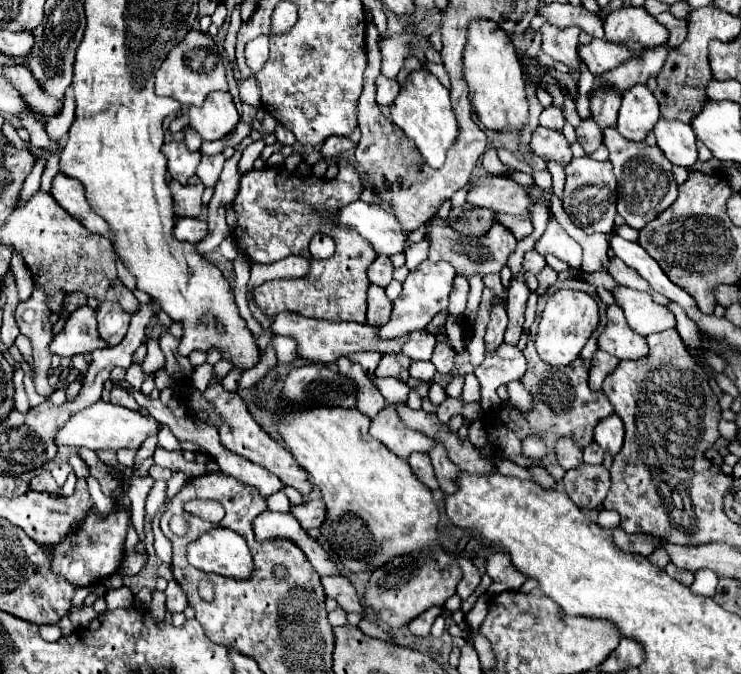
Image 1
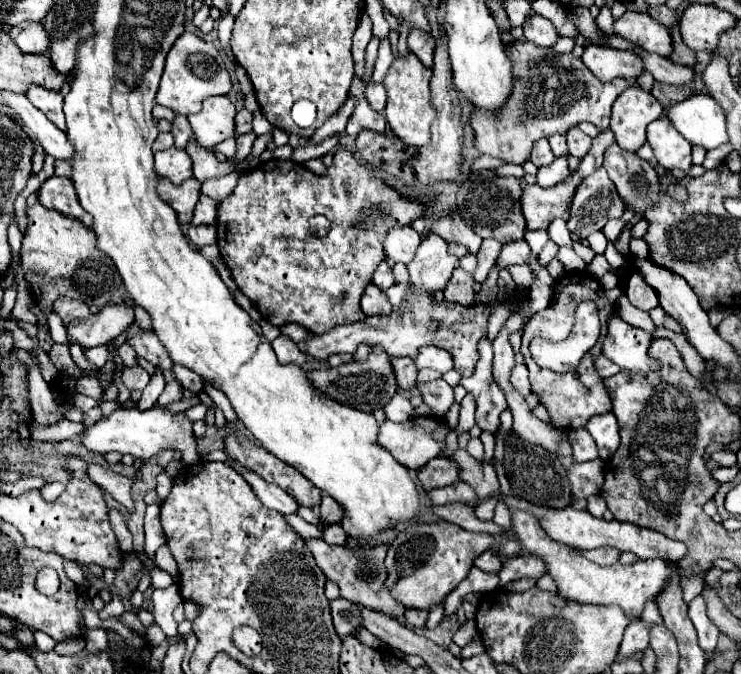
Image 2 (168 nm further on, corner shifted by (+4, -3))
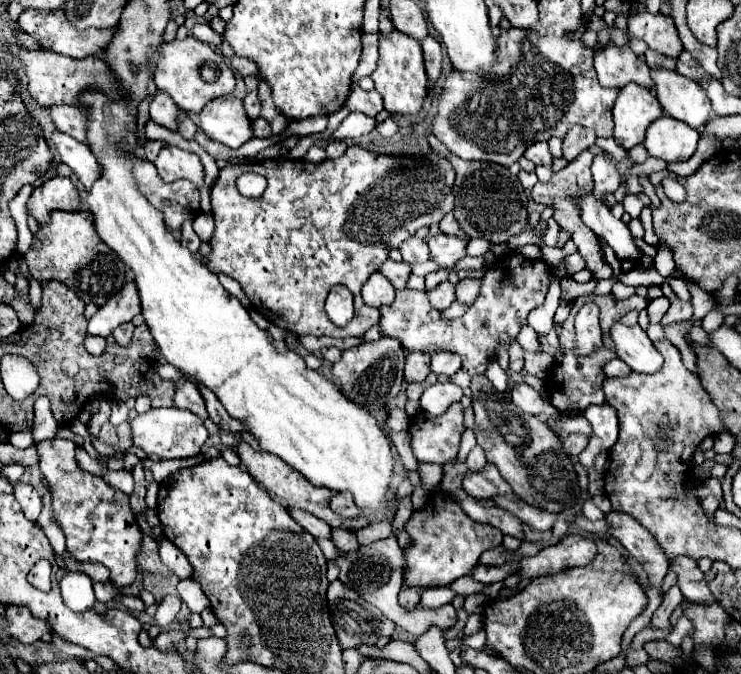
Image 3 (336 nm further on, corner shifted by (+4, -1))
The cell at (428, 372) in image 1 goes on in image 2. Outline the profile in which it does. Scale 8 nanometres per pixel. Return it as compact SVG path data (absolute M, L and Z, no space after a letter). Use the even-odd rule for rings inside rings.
M443 379L423 383L417 389L421 391L421 397L429 405L431 413L437 417L443 417L449 411L449 407L453 405L453 389Z

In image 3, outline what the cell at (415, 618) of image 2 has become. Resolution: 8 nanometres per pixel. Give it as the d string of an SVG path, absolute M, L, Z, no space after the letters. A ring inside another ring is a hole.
M403 587L401 593L399 593L399 603L401 607L405 609L415 609L421 601L421 595L419 595L419 589L411 589L411 587Z

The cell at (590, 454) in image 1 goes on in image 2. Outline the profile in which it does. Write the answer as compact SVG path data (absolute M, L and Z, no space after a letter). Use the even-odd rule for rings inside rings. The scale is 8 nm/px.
M577 429L577 431L569 431L569 441L571 441L571 447L573 447L573 459L577 463L583 463L583 461L591 461L591 459L597 459L597 447L595 447L595 441L591 439L591 435L585 431L585 429Z

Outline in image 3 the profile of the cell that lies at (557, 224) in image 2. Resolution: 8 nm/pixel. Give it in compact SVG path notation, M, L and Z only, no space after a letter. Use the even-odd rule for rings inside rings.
M571 253L565 257L565 271L567 271L567 277L573 277L573 273L585 269L585 261L583 257L579 257L579 253Z

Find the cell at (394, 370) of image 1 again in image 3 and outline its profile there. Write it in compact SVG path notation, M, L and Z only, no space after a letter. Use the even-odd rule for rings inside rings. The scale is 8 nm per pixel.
M407 353L405 363L405 381L423 381L429 373L429 355L427 353Z

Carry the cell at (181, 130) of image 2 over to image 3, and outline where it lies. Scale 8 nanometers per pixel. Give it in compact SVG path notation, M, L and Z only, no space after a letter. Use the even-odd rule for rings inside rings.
M161 91L155 93L155 97L153 97L153 101L151 101L149 113L151 113L151 119L153 119L155 123L159 123L159 125L171 129L173 133L179 131L179 123L177 123L177 121L187 117L187 113L183 113L183 111L175 105L175 101L171 101L171 97L169 97L167 93L161 93Z

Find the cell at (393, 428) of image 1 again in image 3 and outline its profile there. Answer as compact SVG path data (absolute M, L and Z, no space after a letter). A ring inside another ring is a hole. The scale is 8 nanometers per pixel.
M453 403L439 417L421 413L421 423L413 419L409 429L413 455L419 463L447 463L449 459L457 457L463 431L461 403Z

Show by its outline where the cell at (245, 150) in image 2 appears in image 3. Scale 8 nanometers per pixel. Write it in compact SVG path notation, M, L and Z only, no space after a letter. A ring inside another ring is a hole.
M259 117L253 121L253 137L259 137L259 139L271 137L271 129L269 129L269 123L265 119Z

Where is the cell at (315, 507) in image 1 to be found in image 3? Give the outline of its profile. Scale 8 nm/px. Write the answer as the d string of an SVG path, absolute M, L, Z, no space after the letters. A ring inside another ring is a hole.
M335 493L331 497L329 505L331 505L331 511L335 511L341 517L357 517L359 515L359 509L349 493Z

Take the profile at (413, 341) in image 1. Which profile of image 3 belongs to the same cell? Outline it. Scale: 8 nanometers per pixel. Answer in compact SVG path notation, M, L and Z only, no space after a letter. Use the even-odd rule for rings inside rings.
M447 351L431 353L431 371L433 373L451 377L459 369L461 369L461 357L455 357L455 353L447 353Z

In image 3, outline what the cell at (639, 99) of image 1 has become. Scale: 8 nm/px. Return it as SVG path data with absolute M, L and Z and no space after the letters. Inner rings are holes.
M635 83L625 85L619 91L619 97L613 105L615 143L627 151L643 143L647 125L661 115L663 115L663 109L651 89Z

